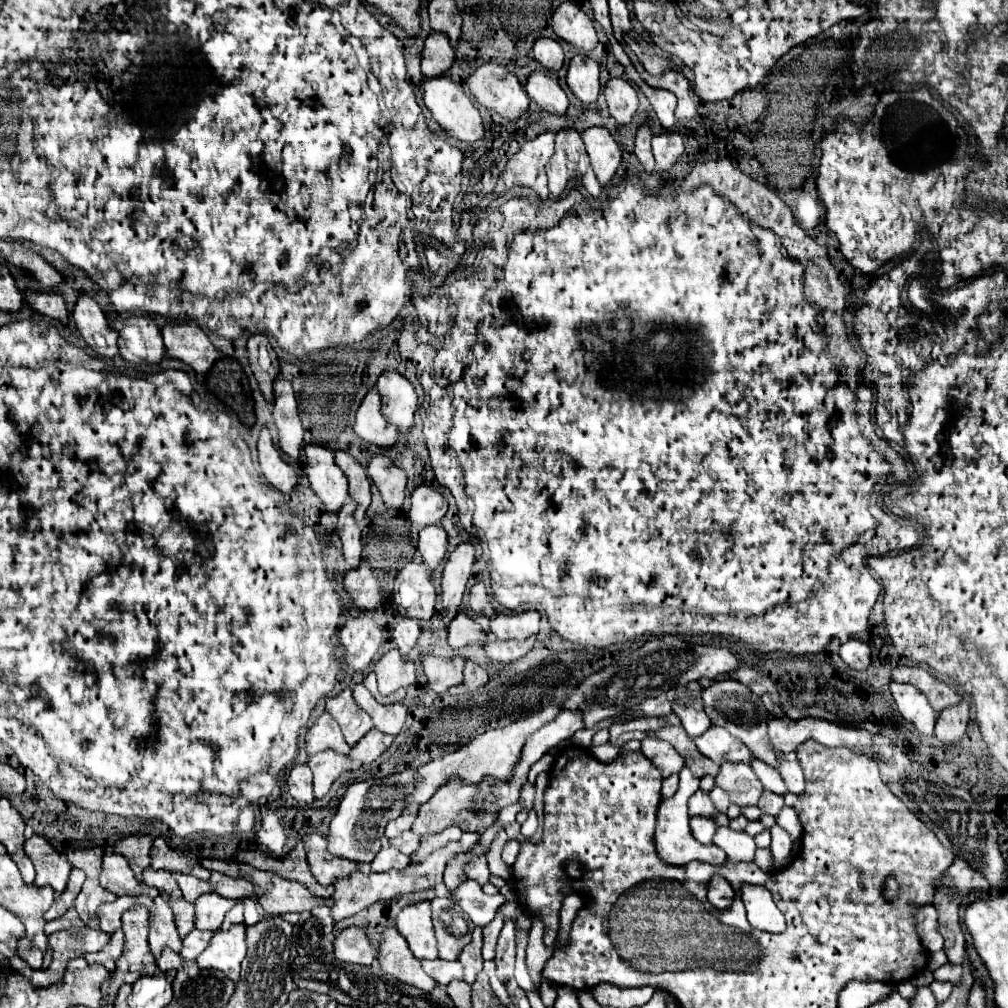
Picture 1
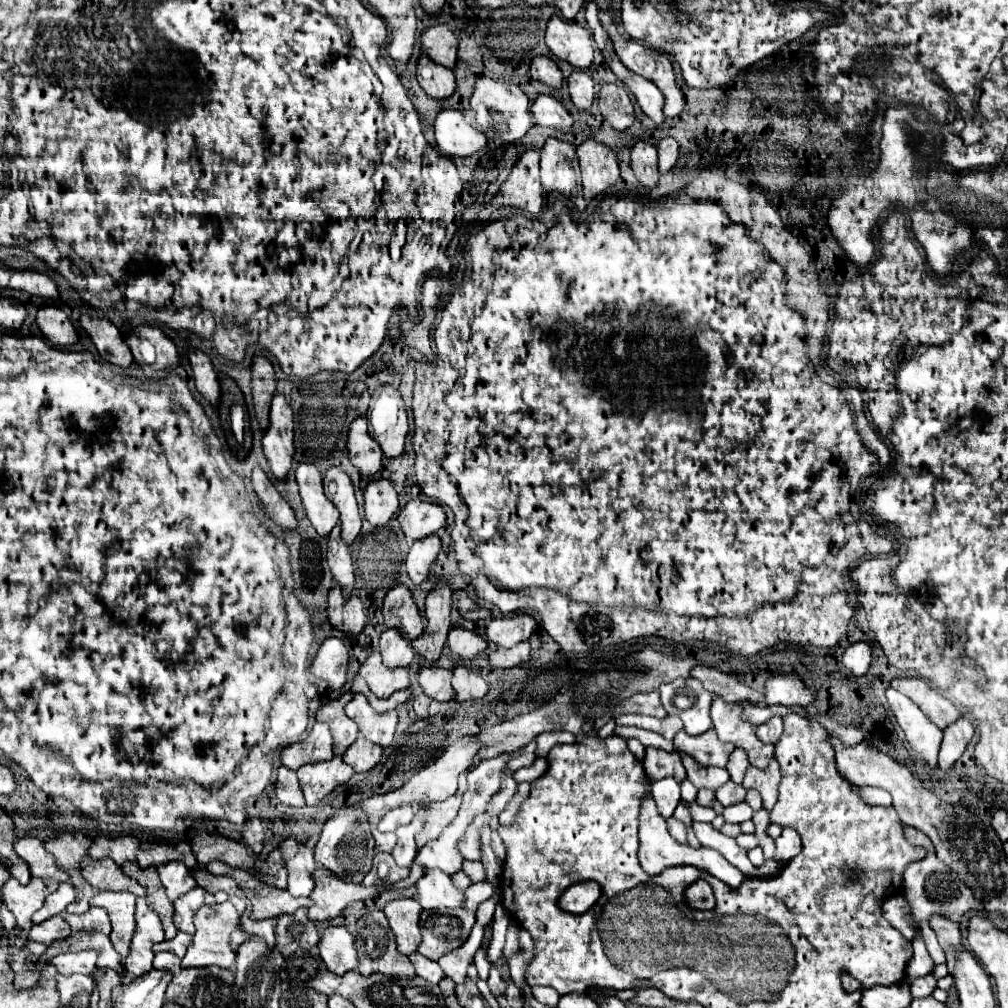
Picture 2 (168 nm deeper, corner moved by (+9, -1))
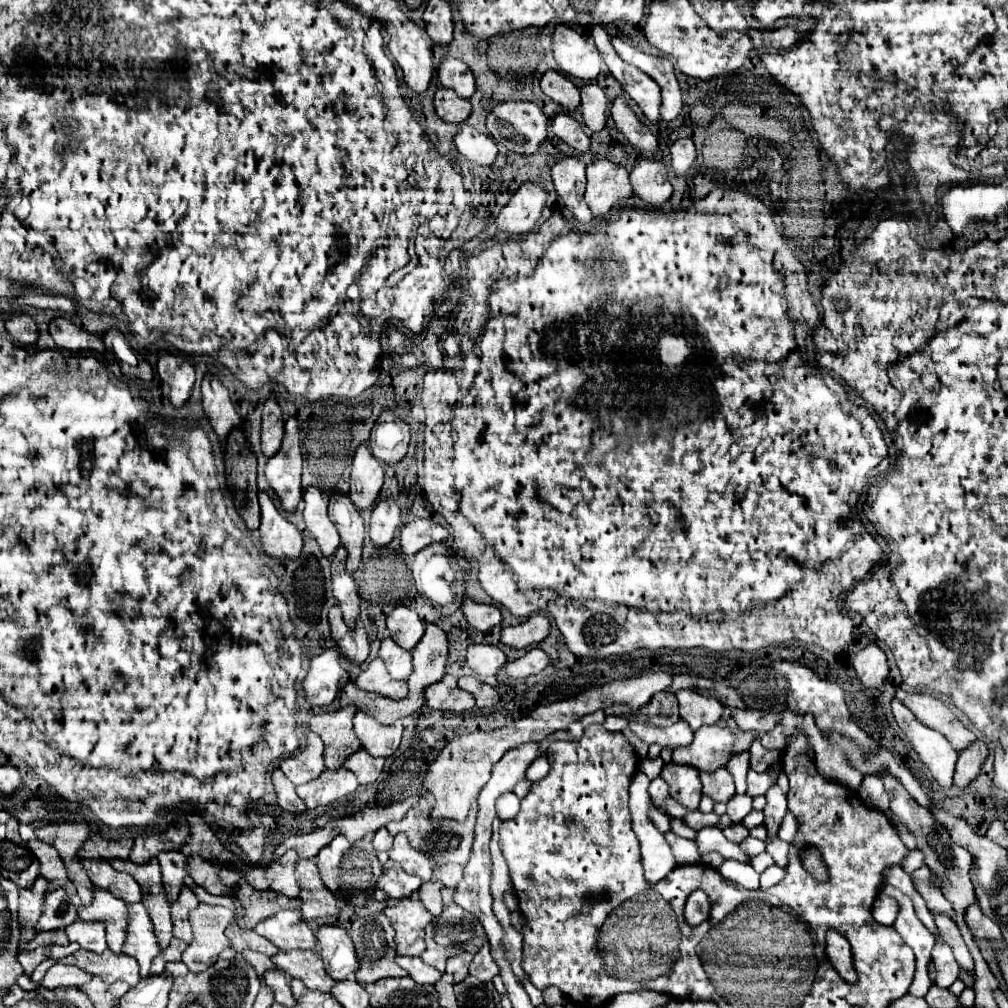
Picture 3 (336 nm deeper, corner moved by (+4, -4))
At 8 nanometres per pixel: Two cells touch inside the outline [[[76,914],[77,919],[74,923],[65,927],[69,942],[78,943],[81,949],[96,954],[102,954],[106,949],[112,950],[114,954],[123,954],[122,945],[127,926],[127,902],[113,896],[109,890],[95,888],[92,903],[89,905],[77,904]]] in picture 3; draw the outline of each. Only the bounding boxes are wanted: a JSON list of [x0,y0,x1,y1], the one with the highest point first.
[[77,888,127,954],[65,919,108,954]]

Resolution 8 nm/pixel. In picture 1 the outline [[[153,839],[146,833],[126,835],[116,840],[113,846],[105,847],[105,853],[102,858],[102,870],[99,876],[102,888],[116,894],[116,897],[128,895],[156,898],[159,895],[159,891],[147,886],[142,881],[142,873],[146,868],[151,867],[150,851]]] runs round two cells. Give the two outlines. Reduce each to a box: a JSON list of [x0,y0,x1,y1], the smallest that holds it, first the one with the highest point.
[[111,833,153,883],[99,847,159,899]]

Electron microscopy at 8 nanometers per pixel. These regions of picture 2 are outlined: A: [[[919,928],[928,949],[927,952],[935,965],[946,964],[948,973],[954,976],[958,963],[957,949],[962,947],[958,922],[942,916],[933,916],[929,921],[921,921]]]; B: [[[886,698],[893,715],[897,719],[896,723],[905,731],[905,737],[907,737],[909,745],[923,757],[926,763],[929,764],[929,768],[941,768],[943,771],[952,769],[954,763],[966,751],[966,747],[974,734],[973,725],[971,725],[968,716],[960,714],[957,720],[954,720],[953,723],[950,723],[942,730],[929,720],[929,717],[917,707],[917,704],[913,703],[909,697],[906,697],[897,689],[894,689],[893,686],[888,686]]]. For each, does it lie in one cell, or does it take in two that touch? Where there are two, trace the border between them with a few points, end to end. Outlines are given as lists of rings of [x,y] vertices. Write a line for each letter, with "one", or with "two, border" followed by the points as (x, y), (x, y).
A: two, border (928, 921), (938, 944), (944, 951), (946, 963)
B: two, border (942, 730), (937, 751), (938, 767)

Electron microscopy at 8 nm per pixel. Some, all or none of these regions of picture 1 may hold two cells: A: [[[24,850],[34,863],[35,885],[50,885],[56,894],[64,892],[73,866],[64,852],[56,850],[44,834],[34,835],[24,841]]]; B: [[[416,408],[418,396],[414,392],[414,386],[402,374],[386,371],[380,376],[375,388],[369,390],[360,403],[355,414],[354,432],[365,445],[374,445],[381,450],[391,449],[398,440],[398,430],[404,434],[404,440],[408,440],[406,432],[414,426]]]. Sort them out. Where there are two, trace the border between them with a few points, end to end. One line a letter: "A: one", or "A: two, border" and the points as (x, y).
A: one
B: two, border (374, 388), (380, 398), (381, 413), (397, 430)

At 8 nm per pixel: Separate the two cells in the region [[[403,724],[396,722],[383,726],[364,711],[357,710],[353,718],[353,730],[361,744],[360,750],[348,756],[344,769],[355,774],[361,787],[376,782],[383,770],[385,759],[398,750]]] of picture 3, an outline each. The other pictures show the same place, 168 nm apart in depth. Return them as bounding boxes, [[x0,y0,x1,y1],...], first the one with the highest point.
[[353,710,403,758],[344,747,385,787]]

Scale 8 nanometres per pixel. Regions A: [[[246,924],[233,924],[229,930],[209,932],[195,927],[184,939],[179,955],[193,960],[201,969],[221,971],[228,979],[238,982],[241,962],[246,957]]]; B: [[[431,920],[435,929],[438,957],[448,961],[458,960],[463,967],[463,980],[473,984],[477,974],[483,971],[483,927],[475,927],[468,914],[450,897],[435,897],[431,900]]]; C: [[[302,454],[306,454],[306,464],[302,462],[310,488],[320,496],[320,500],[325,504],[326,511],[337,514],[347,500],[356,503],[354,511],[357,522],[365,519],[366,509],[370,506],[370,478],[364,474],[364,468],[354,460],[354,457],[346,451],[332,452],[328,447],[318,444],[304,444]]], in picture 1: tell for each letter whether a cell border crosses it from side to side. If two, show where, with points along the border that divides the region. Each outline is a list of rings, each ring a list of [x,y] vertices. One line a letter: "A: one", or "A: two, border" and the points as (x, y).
A: two, border (213, 933), (209, 942), (195, 961)
B: two, border (474, 926), (470, 940), (459, 952), (457, 959)
C: two, border (335, 452), (334, 461), (347, 480), (348, 499)

